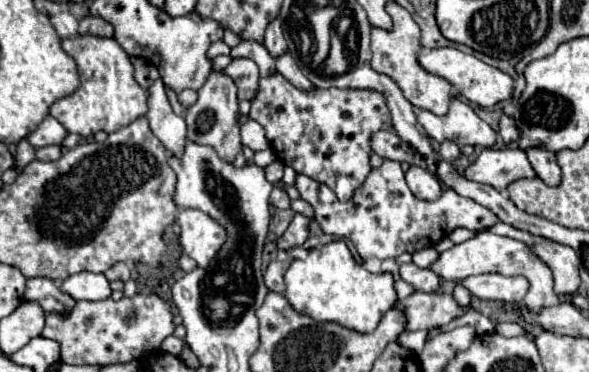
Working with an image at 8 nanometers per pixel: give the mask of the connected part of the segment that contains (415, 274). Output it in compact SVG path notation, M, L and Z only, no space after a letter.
M409 262L409 264L401 264L399 274L417 292L437 292L439 290L439 276L433 274L429 268L417 268L413 262Z

